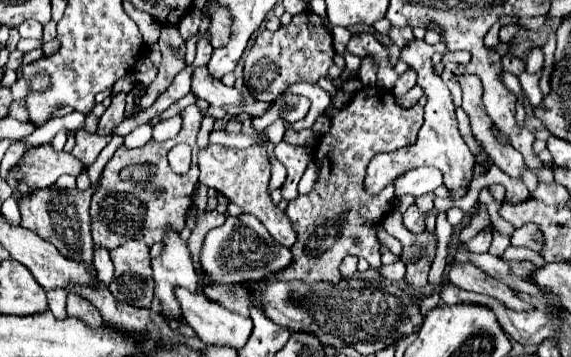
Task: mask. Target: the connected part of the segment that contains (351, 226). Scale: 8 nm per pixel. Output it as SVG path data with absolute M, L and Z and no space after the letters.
M364 87L354 95L354 99L342 109L330 109L332 127L318 139L316 163L320 165L318 183L308 195L300 195L286 207L286 217L292 221L298 241L290 247L294 253L294 265L264 277L262 281L306 281L314 285L318 281L338 283L342 273L338 271L346 255L364 257L372 269L382 267L380 243L374 233L374 223L380 223L394 207L392 187L386 187L376 197L362 191L364 173L368 161L376 153L396 151L400 147L412 145L424 121L420 105L404 109L396 103L392 91L382 87Z

